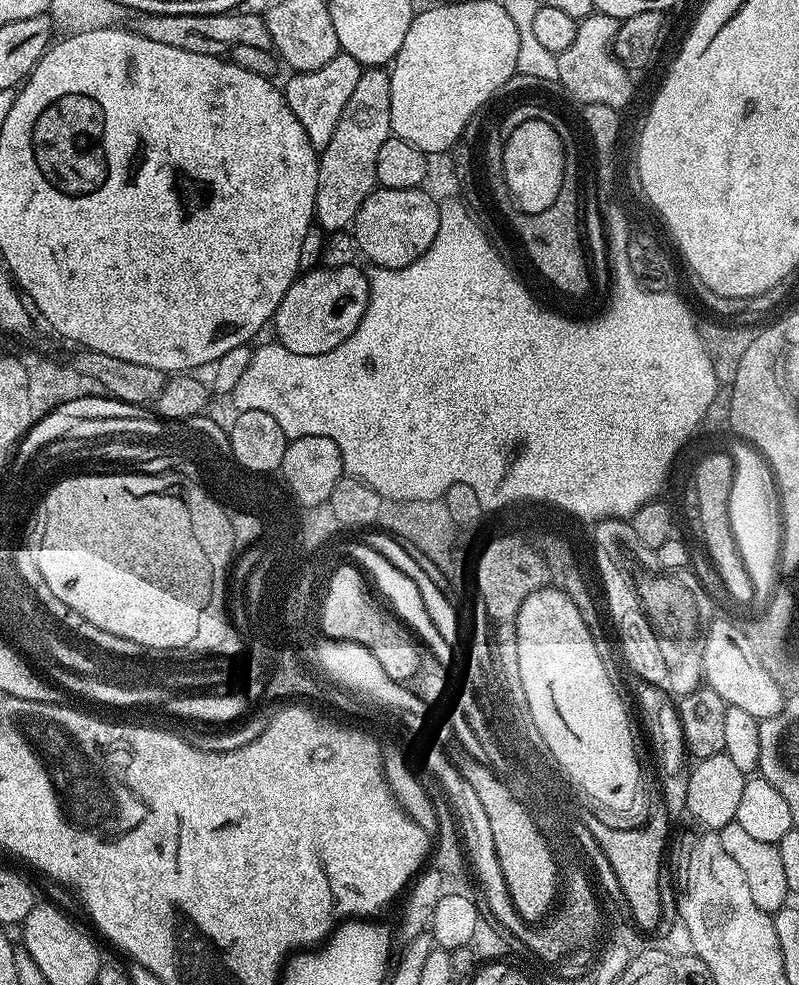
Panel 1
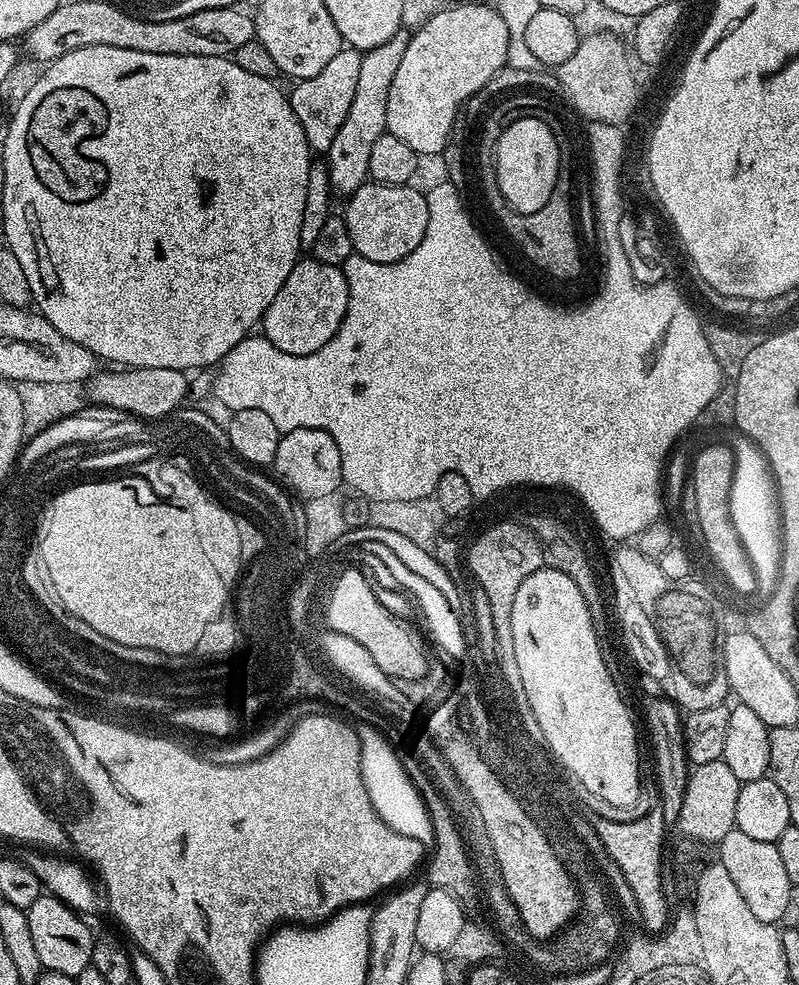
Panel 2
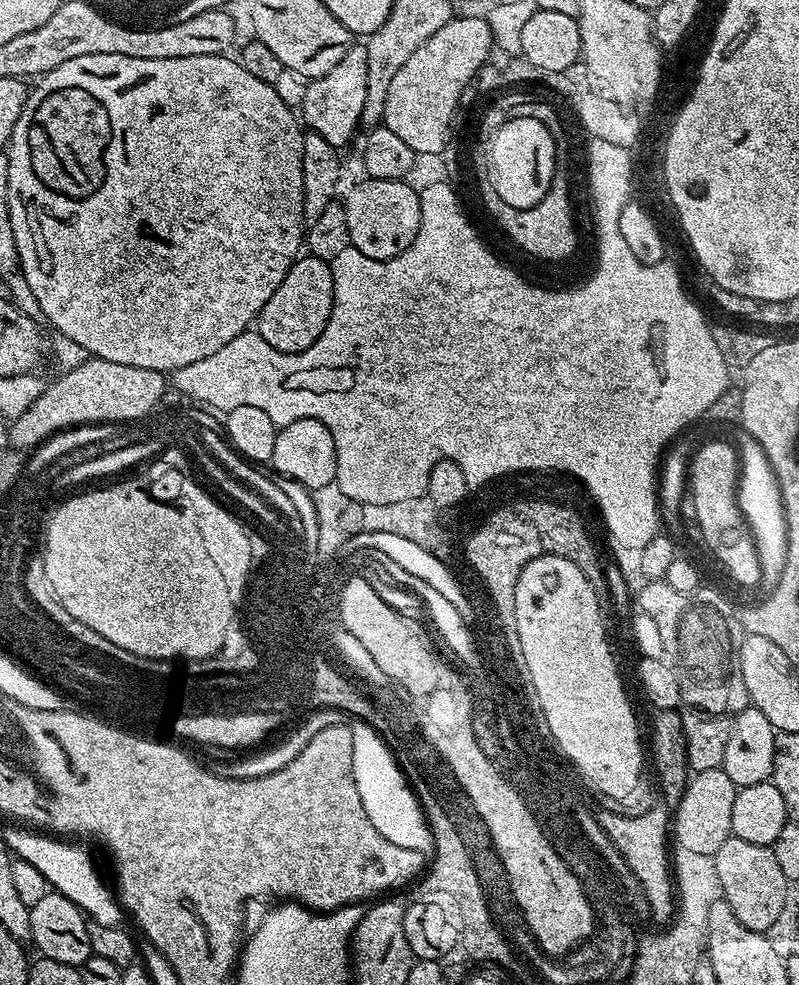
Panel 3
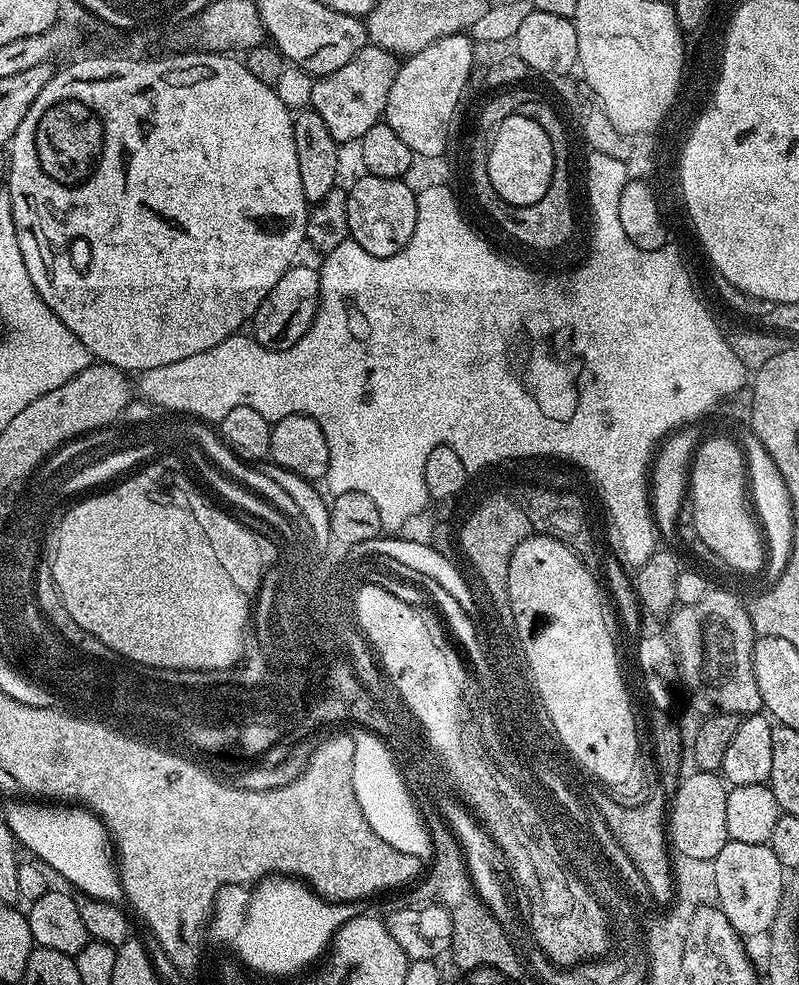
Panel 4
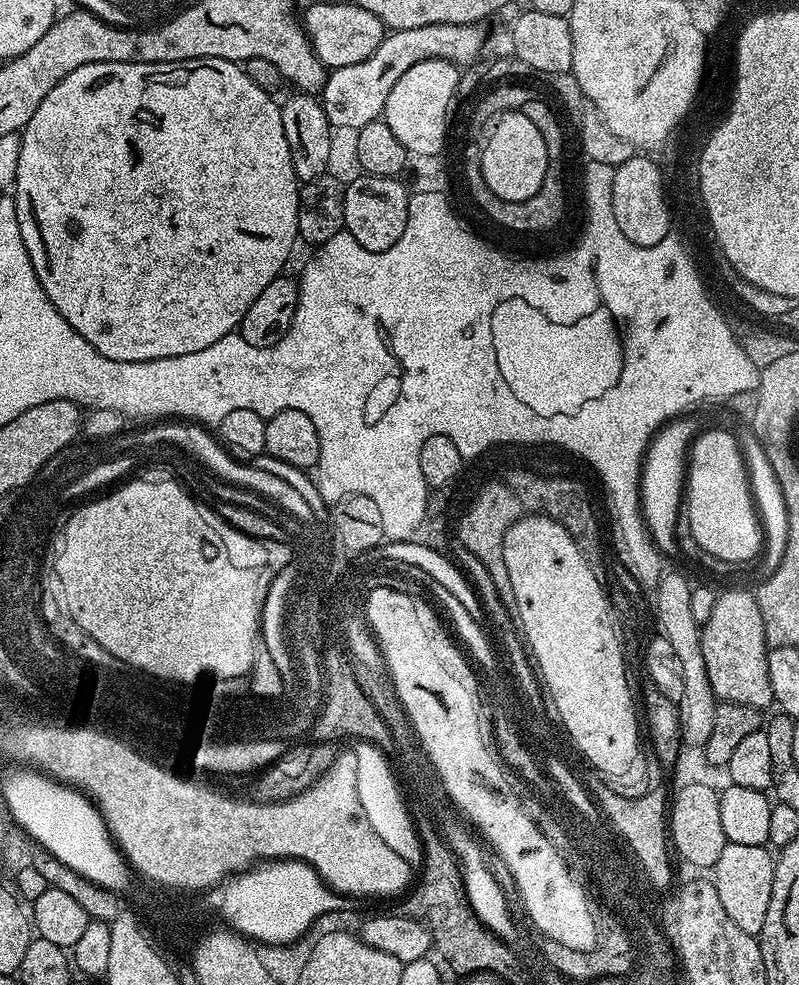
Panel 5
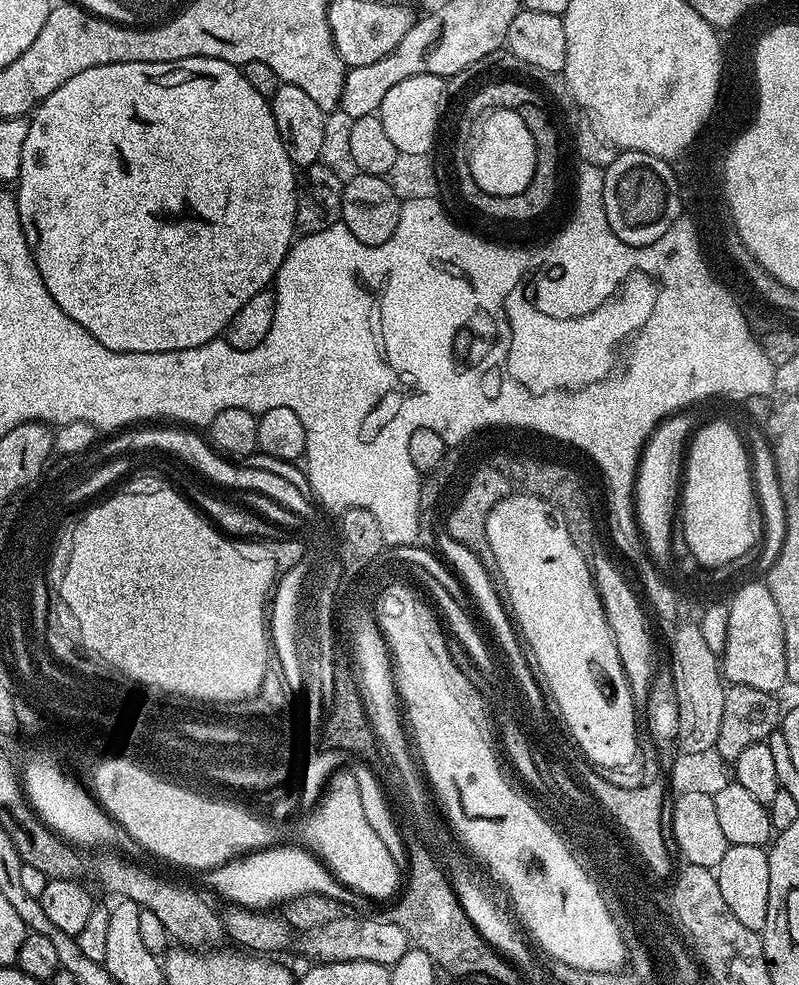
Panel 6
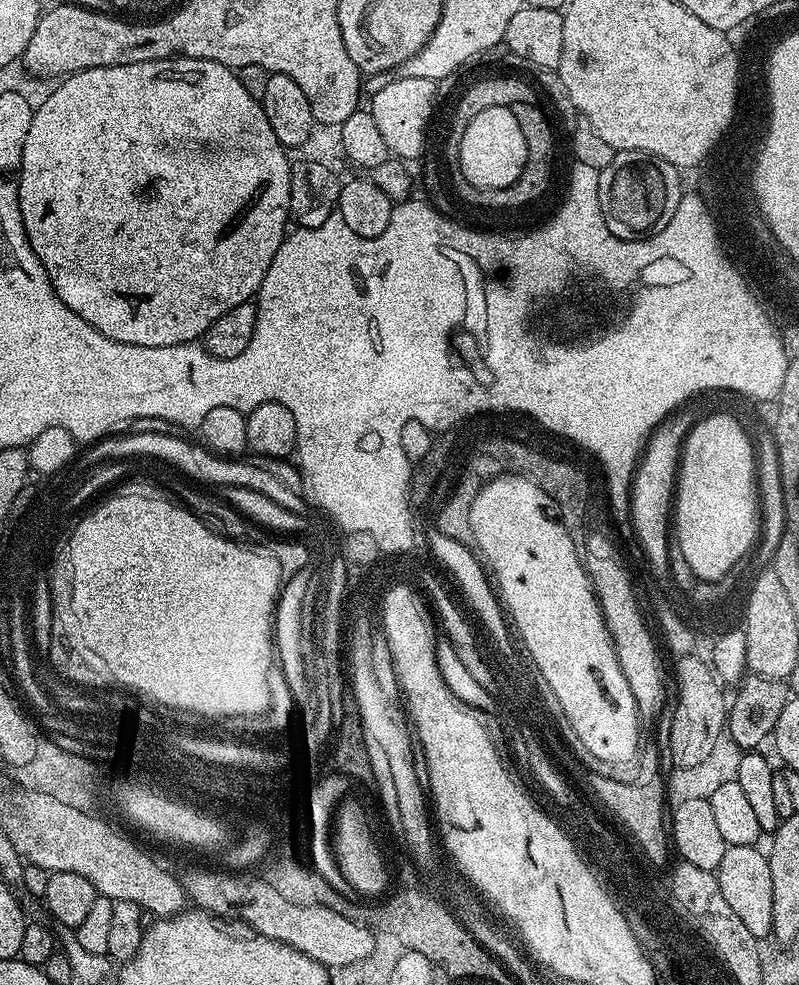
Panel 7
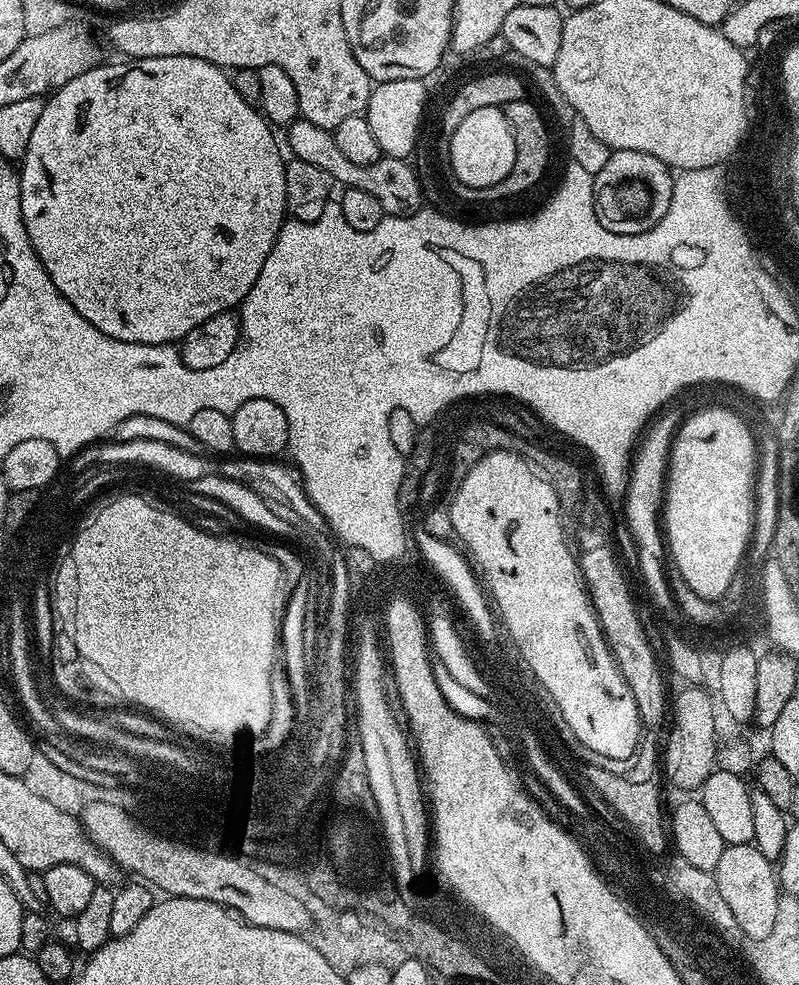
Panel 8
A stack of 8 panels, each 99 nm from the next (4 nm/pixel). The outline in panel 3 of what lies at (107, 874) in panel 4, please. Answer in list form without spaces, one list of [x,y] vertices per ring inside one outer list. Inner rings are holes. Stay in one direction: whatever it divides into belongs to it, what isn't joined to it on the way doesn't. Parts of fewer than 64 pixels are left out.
[[[10,824],[2,836],[2,842],[9,851],[20,860],[30,862],[32,866],[42,871],[48,884],[64,897],[70,898],[89,919],[104,926],[117,926],[124,915],[121,903],[116,899],[113,887],[103,882],[100,870],[96,866],[91,854],[81,843],[61,840],[54,836],[41,834],[39,831],[18,824]]]

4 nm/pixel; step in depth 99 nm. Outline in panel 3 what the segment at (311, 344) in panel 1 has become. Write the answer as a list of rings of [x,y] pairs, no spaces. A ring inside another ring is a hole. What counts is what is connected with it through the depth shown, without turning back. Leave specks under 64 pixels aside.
[[[311,254],[301,255],[292,263],[282,286],[270,294],[270,302],[262,306],[254,321],[255,331],[274,350],[279,352],[304,352],[326,330],[330,310],[334,306],[334,274],[327,260]]]

